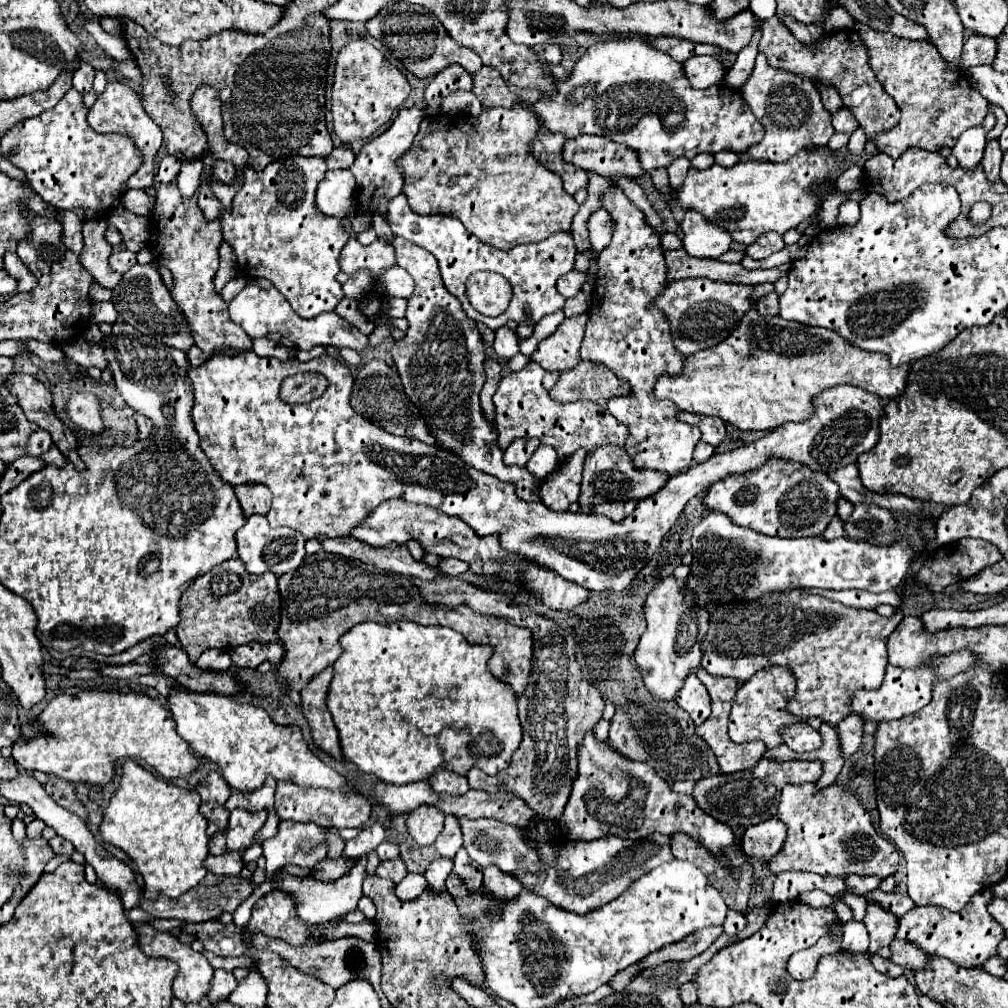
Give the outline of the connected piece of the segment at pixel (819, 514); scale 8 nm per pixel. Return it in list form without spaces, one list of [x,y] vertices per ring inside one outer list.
[[[769,458],[763,466],[743,472],[729,474],[715,482],[707,496],[705,508],[727,514],[735,524],[763,532],[767,536],[801,538],[801,536],[823,536],[827,524],[837,514],[837,500],[843,498],[839,486],[825,474],[817,474],[803,464]]]

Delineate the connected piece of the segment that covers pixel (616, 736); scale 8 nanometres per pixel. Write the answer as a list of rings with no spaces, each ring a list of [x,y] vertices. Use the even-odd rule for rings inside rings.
[[[617,710],[615,718],[611,720],[609,746],[617,754],[623,754],[623,758],[639,760],[639,762],[647,760],[647,752],[643,750],[643,744],[639,742],[639,738],[635,738],[635,730],[631,726],[631,720],[621,710]]]

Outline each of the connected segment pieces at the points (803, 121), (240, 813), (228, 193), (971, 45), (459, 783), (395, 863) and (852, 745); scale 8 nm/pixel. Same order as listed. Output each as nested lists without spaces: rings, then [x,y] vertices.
[[[763,54],[757,56],[751,78],[741,86],[741,96],[745,98],[751,112],[765,128],[763,140],[747,150],[747,154],[753,160],[787,162],[801,150],[825,148],[835,132],[831,126],[831,114],[823,110],[817,86],[813,82],[807,82],[807,78],[799,78],[787,74],[785,70],[771,68],[767,64],[767,58],[763,58]]]
[[[243,808],[231,810],[229,832],[227,832],[227,850],[243,850],[251,844],[255,832],[265,824],[267,816],[251,816]]]
[[[213,184],[213,192],[217,194],[219,202],[221,202],[225,208],[231,206],[231,200],[233,200],[237,188],[239,188],[239,184],[233,184],[233,186],[227,186],[227,184]]]
[[[969,36],[964,42],[961,54],[961,64],[965,68],[979,66],[979,64],[993,64],[997,44],[993,38],[985,36]]]
[[[437,770],[435,774],[431,774],[431,778],[427,780],[431,790],[435,794],[451,794],[451,796],[461,796],[469,790],[467,778],[459,776],[455,772],[449,770]]]
[[[397,856],[397,858],[393,858],[393,860],[385,860],[385,862],[381,862],[381,864],[377,866],[375,874],[381,876],[381,878],[391,878],[391,880],[397,884],[397,882],[401,882],[401,880],[407,876],[405,860],[403,860],[401,856]]]
[[[849,714],[835,726],[835,730],[839,736],[839,744],[841,744],[841,756],[849,758],[851,754],[857,752],[859,742],[863,738],[863,722],[859,722],[855,714]]]

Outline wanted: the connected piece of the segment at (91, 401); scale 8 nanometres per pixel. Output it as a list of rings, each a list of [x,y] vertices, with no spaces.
[[[85,392],[71,394],[71,398],[67,402],[67,412],[75,424],[79,424],[81,428],[85,428],[89,432],[103,430],[99,400],[93,394],[85,394]]]

